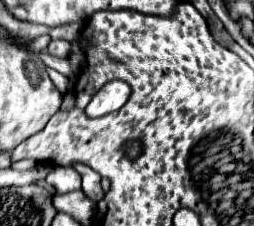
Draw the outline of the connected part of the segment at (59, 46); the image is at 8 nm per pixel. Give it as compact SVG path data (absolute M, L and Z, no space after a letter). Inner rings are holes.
M58 39L61 41L51 41L48 45L48 51L51 55L66 58L69 55L71 49L71 43L64 39Z

